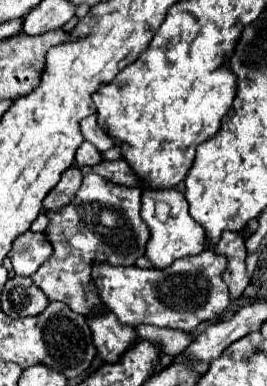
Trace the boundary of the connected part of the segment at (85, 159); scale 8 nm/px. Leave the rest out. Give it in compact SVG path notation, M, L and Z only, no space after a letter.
M83 143L77 151L77 157L75 157L75 163L77 165L93 165L93 163L99 163L101 161L101 155L95 147L91 147L91 143Z

